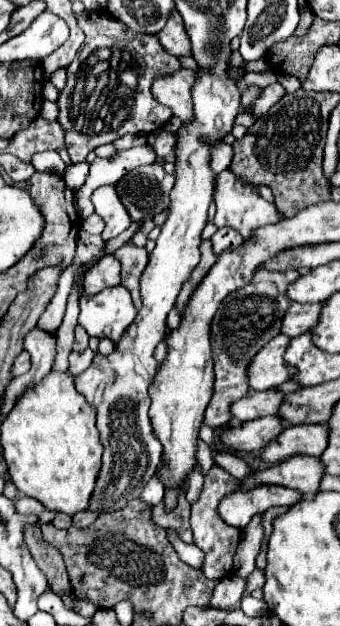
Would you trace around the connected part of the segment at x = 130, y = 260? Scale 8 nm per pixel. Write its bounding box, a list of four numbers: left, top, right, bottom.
[114,242,148,310]

